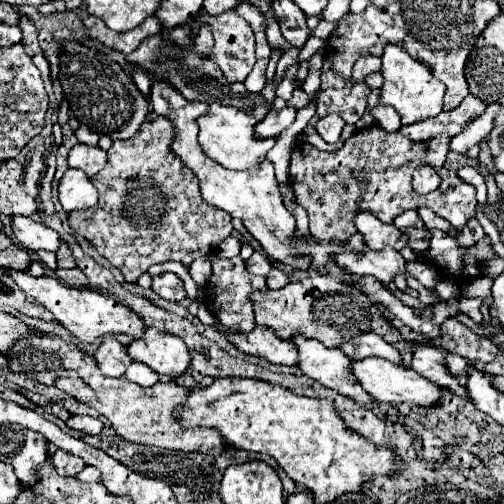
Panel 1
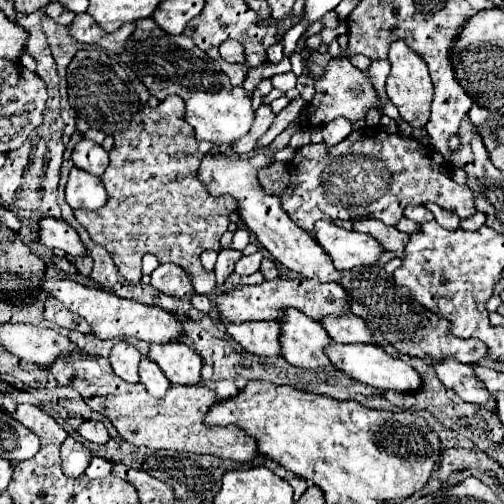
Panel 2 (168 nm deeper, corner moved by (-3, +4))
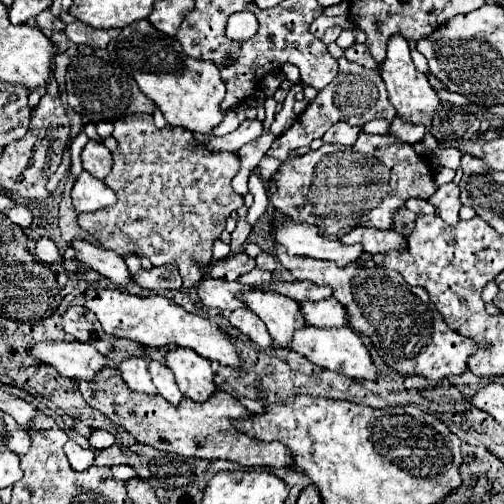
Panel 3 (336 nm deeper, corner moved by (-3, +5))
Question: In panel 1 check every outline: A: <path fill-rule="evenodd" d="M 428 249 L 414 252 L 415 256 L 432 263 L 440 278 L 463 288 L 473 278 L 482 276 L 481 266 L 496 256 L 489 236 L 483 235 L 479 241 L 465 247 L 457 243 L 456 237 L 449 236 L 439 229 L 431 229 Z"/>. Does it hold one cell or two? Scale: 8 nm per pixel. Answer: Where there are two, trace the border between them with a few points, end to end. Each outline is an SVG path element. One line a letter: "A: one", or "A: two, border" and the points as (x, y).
A: one

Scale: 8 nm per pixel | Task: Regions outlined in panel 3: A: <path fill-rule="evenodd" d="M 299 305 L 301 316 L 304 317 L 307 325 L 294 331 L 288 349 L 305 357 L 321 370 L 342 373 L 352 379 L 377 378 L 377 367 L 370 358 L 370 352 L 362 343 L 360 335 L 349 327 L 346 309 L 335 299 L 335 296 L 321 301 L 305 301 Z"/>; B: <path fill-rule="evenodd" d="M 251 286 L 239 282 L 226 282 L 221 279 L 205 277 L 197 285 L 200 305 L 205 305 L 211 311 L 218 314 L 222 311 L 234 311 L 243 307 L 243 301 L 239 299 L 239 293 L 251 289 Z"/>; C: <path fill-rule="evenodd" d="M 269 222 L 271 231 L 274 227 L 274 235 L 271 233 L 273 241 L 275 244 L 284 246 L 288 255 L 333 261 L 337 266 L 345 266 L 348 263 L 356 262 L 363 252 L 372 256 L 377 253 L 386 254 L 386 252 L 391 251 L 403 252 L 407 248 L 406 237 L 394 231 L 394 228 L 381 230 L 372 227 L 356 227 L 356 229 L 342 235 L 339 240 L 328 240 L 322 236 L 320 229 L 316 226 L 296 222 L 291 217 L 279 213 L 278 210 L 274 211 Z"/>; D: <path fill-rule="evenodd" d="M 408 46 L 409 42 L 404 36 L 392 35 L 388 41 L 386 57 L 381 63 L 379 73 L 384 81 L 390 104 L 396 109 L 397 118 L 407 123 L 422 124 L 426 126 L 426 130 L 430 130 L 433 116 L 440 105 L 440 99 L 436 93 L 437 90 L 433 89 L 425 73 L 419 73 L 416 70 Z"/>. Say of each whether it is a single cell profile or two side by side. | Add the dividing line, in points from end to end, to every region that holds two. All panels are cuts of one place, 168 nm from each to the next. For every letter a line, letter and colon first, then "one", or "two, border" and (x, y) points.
A: two, border (307, 324), (325, 328), (348, 326)
B: one
C: two, border (338, 240), (348, 245), (357, 243), (363, 251)
D: one

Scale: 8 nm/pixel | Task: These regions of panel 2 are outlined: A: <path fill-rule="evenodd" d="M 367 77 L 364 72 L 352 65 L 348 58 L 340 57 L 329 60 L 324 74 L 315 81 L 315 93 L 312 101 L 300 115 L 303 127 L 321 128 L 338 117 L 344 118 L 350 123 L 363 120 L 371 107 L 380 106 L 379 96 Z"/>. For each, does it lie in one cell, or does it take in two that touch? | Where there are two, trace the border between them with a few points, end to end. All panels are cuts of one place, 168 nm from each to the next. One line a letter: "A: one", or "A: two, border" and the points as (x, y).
A: one

